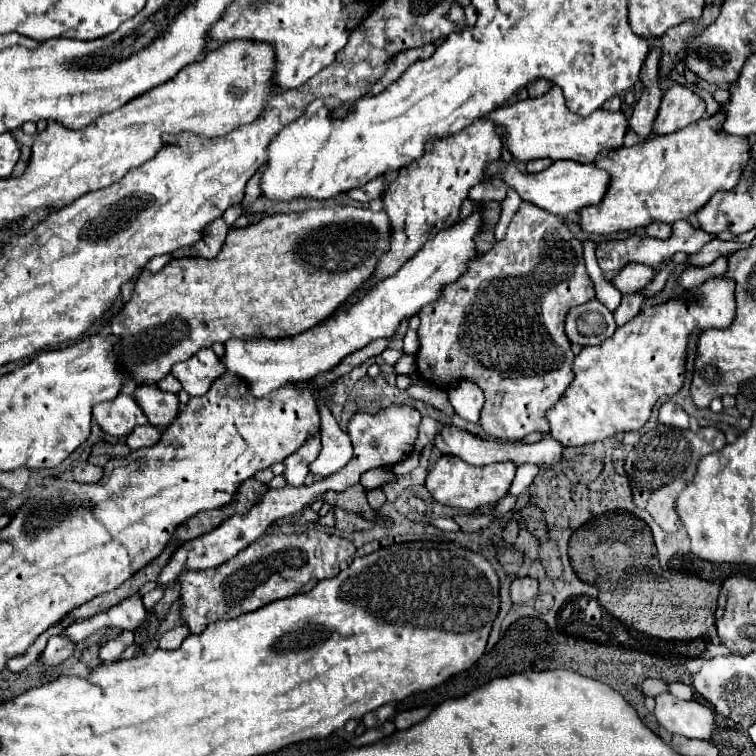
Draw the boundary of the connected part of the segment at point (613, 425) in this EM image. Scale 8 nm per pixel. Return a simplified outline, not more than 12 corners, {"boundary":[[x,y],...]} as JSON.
{"boundary":[[718,276],[582,348],[546,412],[584,446],[682,388],[688,334],[734,320]]}

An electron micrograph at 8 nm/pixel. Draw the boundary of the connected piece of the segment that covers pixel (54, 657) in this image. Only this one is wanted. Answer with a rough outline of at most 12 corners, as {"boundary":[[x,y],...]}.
{"boundary":[[52,636],[40,658],[58,666],[74,650],[68,638]]}

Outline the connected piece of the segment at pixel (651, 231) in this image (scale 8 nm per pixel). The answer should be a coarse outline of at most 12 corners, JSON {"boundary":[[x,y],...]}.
{"boundary":[[656,222],[648,224],[646,236],[668,238],[672,226]]}

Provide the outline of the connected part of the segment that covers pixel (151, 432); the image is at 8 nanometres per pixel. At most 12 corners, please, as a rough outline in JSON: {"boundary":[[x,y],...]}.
{"boundary":[[152,424],[134,428],[126,438],[128,448],[152,446],[160,440],[160,432]]}

